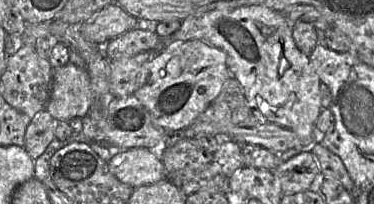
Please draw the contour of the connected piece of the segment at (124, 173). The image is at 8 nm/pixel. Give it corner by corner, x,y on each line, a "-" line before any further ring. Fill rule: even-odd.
144,147
119,151
108,161
108,167
121,182
134,188
165,178
161,159
152,149

